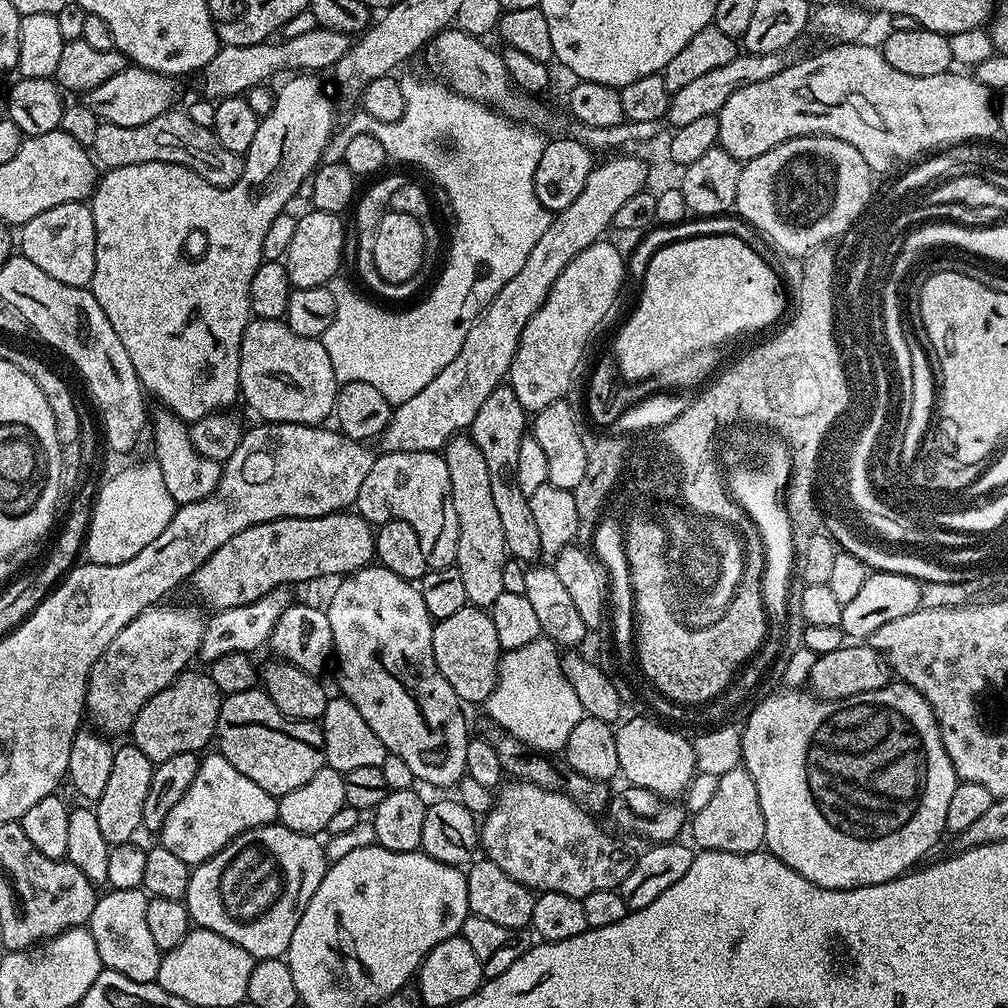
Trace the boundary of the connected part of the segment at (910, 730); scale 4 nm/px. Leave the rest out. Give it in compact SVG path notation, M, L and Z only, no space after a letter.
M889 682L883 688L866 694L854 694L845 700L823 702L818 702L817 697L804 690L780 690L777 696L766 697L749 714L748 721L742 724L740 759L750 778L754 778L754 787L758 790L758 806L762 806L762 818L766 822L764 848L774 858L786 862L790 870L823 888L878 886L915 869L921 863L920 858L939 842L940 835L945 835L946 809L958 783L950 754L946 754L946 746L942 746L942 734L930 702L926 702L918 690L903 682Z

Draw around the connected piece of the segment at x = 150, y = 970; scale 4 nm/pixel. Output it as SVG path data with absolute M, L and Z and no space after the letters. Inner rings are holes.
M140 888L116 889L106 891L96 901L87 929L98 946L98 958L102 958L105 969L117 972L117 977L134 982L155 981L162 953L154 946L154 937L146 922L146 906L149 897Z

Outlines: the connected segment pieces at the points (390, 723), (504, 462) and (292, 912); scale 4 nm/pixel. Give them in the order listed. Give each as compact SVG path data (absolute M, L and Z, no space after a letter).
M379 566L363 568L358 572L352 573L351 576L343 577L337 584L340 585L333 590L332 601L326 604L326 611L330 618L334 668L336 664L336 680L340 683L339 695L343 699L350 701L354 706L358 706L358 714L362 714L362 718L366 718L366 723L370 725L370 730L374 730L374 734L378 734L378 738L382 738L382 742L388 747L391 755L402 758L402 762L406 762L406 766L410 766L413 777L419 783L421 780L422 783L433 784L436 788L442 787L443 784L449 784L449 786L459 784L466 774L464 770L466 766L466 746L470 739L470 733L468 733L468 724L464 721L463 710L465 711L465 709L462 707L461 700L454 694L450 682L446 682L446 678L442 678L442 674L434 662L434 646L432 645L432 626L434 621L426 610L426 602L422 602L419 587L413 581L398 578L398 574Z
M511 386L496 388L494 394L490 394L486 402L482 402L478 414L474 414L470 435L478 450L482 450L482 459L490 469L490 491L494 497L494 506L498 506L498 518L502 518L502 534L506 534L509 557L521 562L539 561L536 559L541 559L542 541L538 538L534 514L530 514L528 496L522 494L516 477L518 442L522 442L522 438L526 435L526 413L520 405L520 396L514 394Z
M278 822L238 834L214 858L191 869L183 899L191 923L230 938L255 961L287 957L294 926L328 873L326 848L318 841Z

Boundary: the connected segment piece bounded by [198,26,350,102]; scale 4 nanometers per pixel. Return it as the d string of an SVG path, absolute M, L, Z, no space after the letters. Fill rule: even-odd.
M317 26L314 30L306 30L306 34L298 34L298 38L277 39L254 46L223 45L220 51L210 58L205 68L198 73L200 79L199 95L205 100L219 102L231 96L244 96L248 89L271 81L271 76L279 72L284 74L321 74L335 69L336 63L346 54L350 38L345 32L330 30Z

